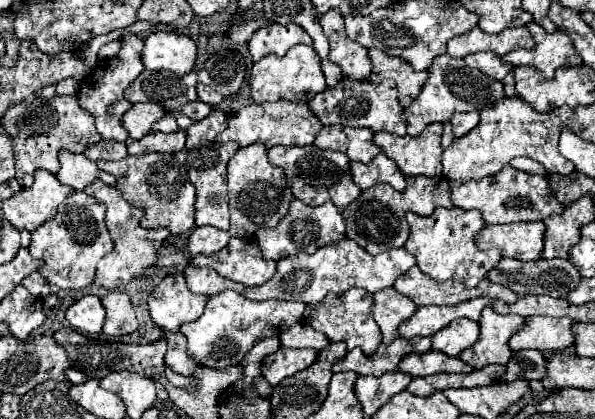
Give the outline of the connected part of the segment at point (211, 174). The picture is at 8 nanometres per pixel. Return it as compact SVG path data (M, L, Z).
M215 110L205 120L191 124L187 128L187 144L179 154L175 154L175 158L187 168L189 180L197 188L197 202L195 202L197 226L217 226L221 230L227 230L229 228L229 208L227 208L229 196L227 196L225 174L227 174L227 162L235 154L239 144L237 142L215 144L213 140L223 128L227 128L227 114L221 110Z

